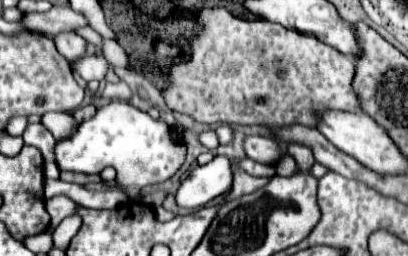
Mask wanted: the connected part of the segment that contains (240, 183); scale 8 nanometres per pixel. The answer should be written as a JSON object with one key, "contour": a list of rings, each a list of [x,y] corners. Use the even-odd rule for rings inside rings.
{"contour":[[[235,165],[235,181],[233,181],[233,191],[229,195],[229,199],[233,197],[239,197],[239,195],[245,195],[245,193],[251,193],[251,191],[257,191],[259,187],[263,187],[269,179],[259,179],[259,177],[251,177],[249,173],[241,171],[237,165]]]}

